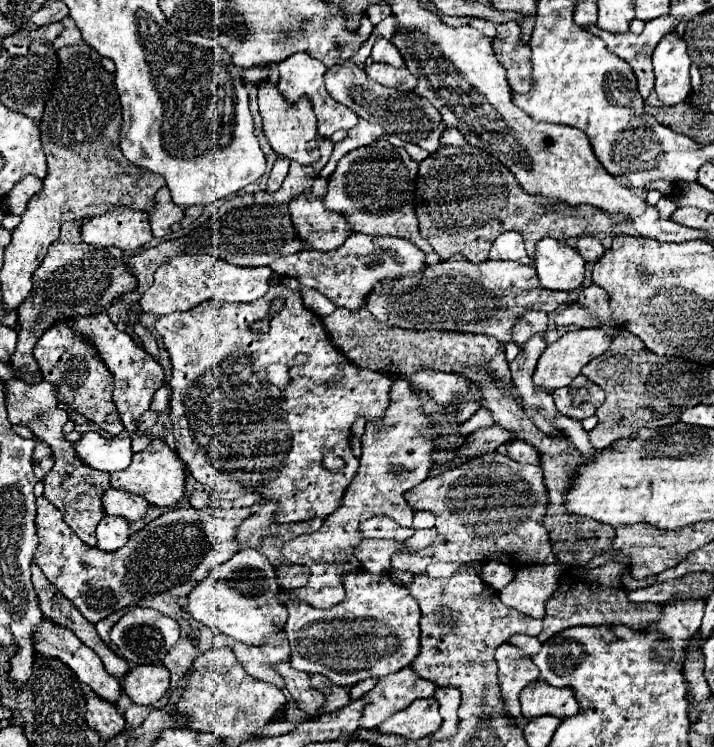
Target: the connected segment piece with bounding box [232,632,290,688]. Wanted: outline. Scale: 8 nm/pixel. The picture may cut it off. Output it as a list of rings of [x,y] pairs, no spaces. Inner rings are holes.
[[[278,632],[276,636],[270,636],[264,644],[260,646],[246,646],[242,642],[234,642],[232,646],[236,660],[240,660],[240,664],[244,666],[244,670],[268,684],[274,684],[278,688],[282,688],[282,678],[276,676],[274,670],[262,670],[268,664],[280,662],[280,660],[288,660],[290,656],[290,646],[288,646],[288,638],[284,632]]]

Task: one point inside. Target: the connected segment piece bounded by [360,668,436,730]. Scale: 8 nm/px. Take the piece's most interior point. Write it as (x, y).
(397, 691)

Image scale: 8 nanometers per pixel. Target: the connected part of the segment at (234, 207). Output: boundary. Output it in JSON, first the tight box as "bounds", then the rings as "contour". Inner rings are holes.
{"bounds":[120,138,334,304],"contour":[[[318,138],[318,148],[320,148],[322,158],[310,166],[300,166],[298,162],[292,162],[290,172],[278,192],[236,196],[236,198],[224,202],[192,234],[178,238],[178,240],[160,242],[158,246],[146,248],[146,250],[130,256],[126,268],[136,276],[138,288],[130,294],[124,294],[120,300],[126,304],[136,304],[140,300],[140,296],[152,286],[152,278],[154,278],[156,268],[176,256],[182,256],[182,254],[200,252],[200,254],[210,254],[210,256],[228,260],[230,264],[236,264],[236,266],[268,266],[272,260],[276,260],[280,256],[288,256],[288,254],[296,254],[296,252],[304,250],[304,242],[300,240],[300,236],[296,236],[296,230],[292,230],[292,218],[288,216],[288,204],[296,196],[300,196],[300,194],[308,192],[308,188],[312,188],[316,176],[320,176],[322,168],[326,166],[326,162],[332,156],[332,146],[334,144],[328,138]]]}

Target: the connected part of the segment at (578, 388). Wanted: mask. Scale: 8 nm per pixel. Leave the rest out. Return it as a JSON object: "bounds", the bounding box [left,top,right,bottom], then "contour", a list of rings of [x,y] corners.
{"bounds":[552,374,604,420],"contour":[[[580,374],[572,380],[570,386],[554,390],[552,398],[560,414],[574,420],[584,420],[594,416],[596,410],[602,406],[604,392],[598,384],[590,382]]]}

